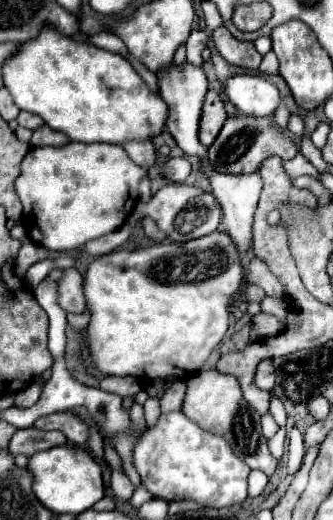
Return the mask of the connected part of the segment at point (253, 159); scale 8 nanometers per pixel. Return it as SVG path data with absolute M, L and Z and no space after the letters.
M230 115L226 119L220 135L208 149L208 159L210 159L210 165L218 171L252 173L270 155L278 155L284 161L292 159L296 153L298 153L296 141L292 141L286 131L280 131L276 127L276 123L272 121L272 117L256 119L250 115Z

